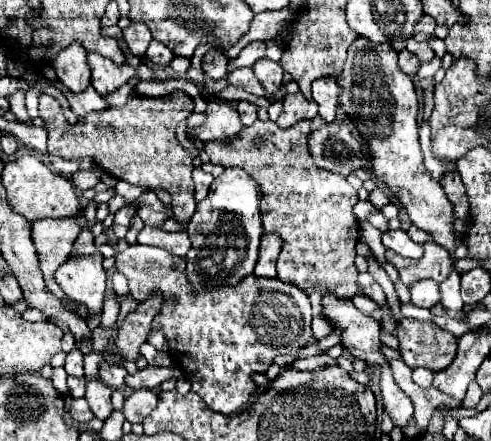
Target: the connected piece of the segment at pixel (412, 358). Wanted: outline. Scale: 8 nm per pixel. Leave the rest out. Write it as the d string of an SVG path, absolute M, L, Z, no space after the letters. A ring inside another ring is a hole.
M403 318L397 324L397 340L401 358L411 368L425 366L441 372L457 356L457 338L433 322Z

